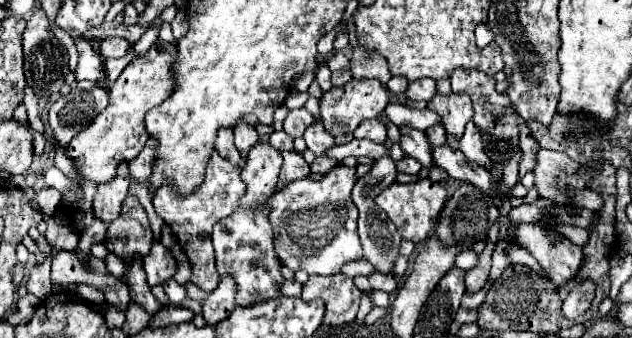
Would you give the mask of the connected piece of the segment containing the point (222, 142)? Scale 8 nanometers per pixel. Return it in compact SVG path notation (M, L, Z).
M220 131L220 133L218 133L218 139L216 139L216 151L218 151L218 155L220 155L220 157L228 159L230 163L238 165L240 169L242 169L242 167L244 167L244 163L246 163L246 161L240 157L238 149L234 147L232 131Z

